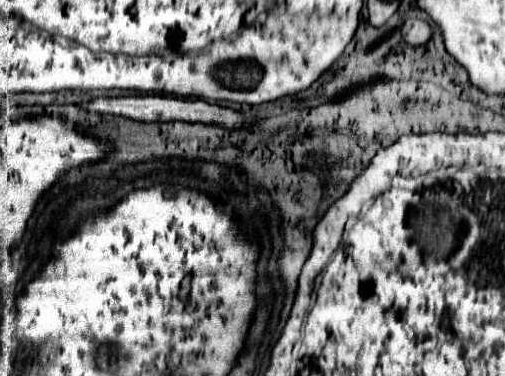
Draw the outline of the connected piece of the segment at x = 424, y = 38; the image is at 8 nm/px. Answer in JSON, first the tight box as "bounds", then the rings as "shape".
{"bounds":[401,19,431,45],"shape":[[[407,19],[401,25],[401,35],[403,35],[405,43],[409,43],[409,45],[421,45],[421,43],[427,43],[429,41],[431,29],[421,19]]]}

